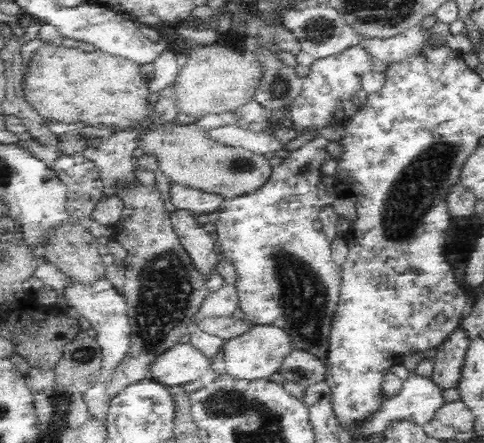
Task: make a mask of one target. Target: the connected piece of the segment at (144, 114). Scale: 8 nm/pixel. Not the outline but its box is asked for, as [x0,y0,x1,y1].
[24,44,153,131]

